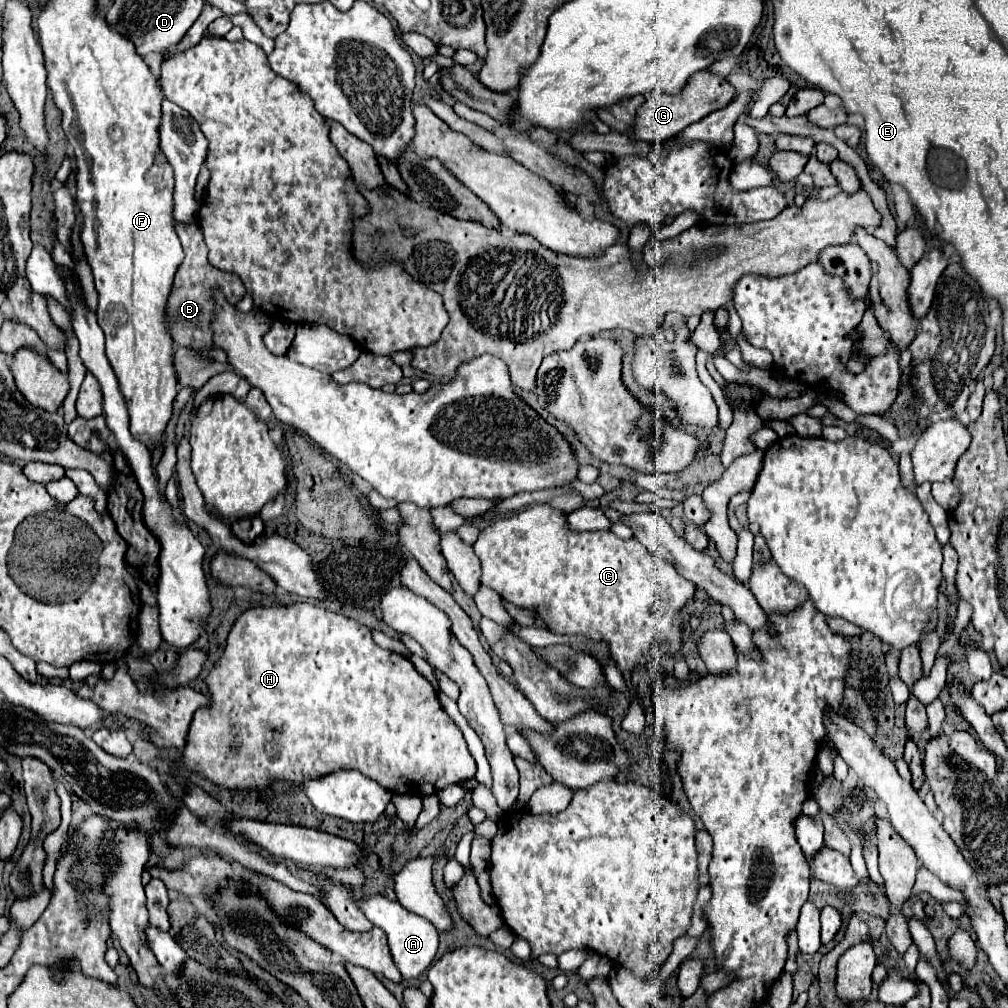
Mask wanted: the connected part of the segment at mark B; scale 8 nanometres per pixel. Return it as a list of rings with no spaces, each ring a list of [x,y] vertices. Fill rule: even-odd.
[[[176,223],[176,233],[182,241],[184,261],[178,267],[178,273],[174,279],[174,289],[172,289],[172,295],[168,299],[168,307],[166,307],[168,309],[170,335],[174,339],[174,347],[192,347],[192,349],[198,349],[202,353],[208,353],[208,349],[212,347],[210,323],[214,317],[214,301],[210,297],[210,289],[212,287],[222,289],[228,303],[238,303],[246,295],[246,291],[244,291],[244,285],[238,279],[238,275],[220,271],[220,269],[210,265],[208,247],[204,243],[202,229],[196,223],[192,223],[192,225]]]

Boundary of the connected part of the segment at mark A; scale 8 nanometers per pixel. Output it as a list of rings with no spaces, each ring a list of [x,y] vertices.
[[[354,895],[358,909],[366,915],[366,919],[374,925],[384,929],[386,937],[388,937],[388,947],[392,953],[392,959],[398,967],[398,971],[402,973],[402,977],[406,981],[418,979],[422,973],[428,971],[428,967],[434,963],[436,957],[436,949],[438,949],[438,931],[432,923],[428,923],[424,917],[418,917],[410,911],[406,911],[404,907],[400,907],[396,901],[390,901],[382,895]]]

